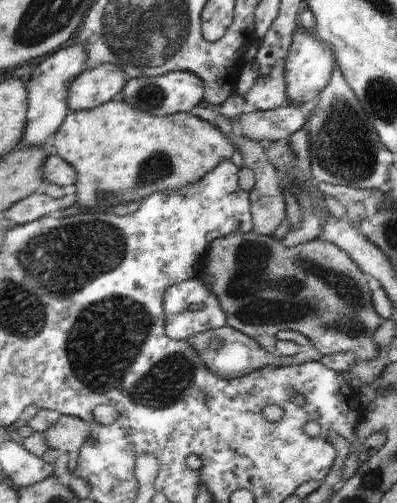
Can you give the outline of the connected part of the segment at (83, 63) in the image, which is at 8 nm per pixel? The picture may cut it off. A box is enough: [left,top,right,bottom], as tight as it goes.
[20,43,87,147]

